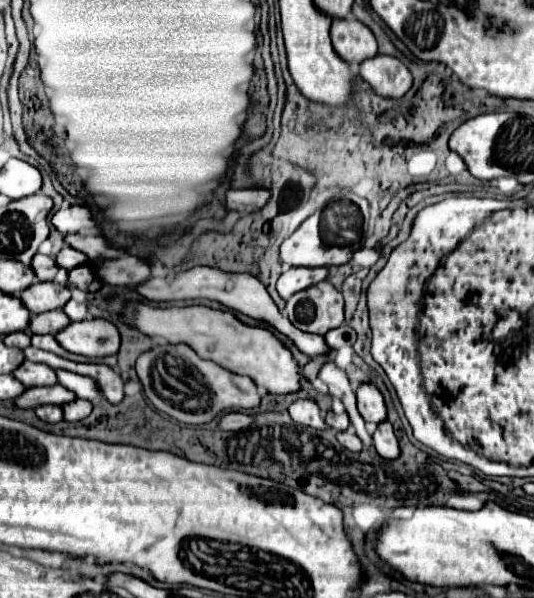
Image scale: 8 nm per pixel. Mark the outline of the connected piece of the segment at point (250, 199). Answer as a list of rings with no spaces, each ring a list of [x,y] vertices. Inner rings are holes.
[[[253,188],[227,190],[225,206],[239,214],[249,214],[249,212],[259,210],[267,202],[267,198],[269,198],[269,192],[265,192],[265,190],[253,190]]]

